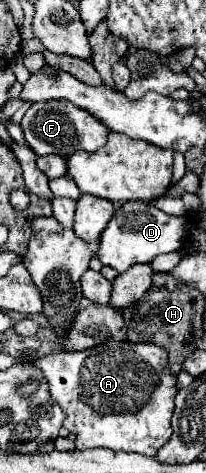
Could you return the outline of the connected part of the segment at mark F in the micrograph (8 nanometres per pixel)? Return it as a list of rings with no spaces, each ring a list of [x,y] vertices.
[[[41,101],[33,103],[21,121],[21,129],[27,145],[35,155],[59,155],[69,157],[75,151],[97,151],[107,143],[109,129],[89,111],[69,103],[69,101]]]

